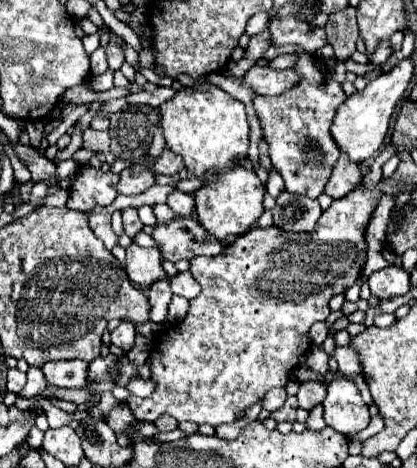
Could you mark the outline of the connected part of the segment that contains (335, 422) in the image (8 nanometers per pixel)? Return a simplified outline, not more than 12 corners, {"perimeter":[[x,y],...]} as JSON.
{"perimeter":[[328,384],[322,406],[326,424],[342,436],[370,422],[356,384]]}

